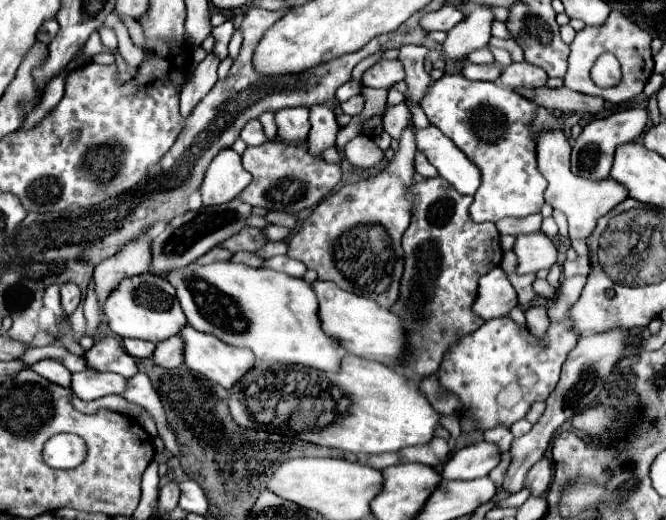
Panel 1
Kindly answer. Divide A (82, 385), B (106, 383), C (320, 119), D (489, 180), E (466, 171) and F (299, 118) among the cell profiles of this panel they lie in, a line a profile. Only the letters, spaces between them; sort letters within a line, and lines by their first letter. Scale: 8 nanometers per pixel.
A B
C
D
E
F

